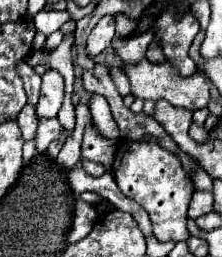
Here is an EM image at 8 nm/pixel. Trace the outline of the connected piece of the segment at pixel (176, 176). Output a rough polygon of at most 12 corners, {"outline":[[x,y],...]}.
{"outline":[[117,139],[113,177],[159,241],[187,241],[193,183],[157,143]]}

